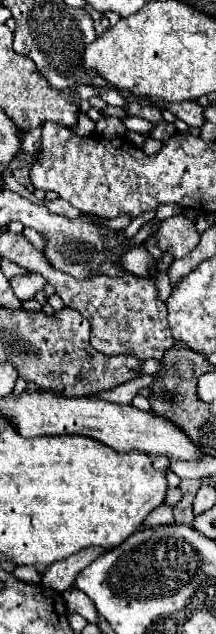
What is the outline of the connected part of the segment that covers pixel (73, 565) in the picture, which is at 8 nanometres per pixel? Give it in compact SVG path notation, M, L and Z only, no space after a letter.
M88 548L84 552L78 552L76 556L70 556L62 562L46 566L44 576L42 576L42 586L56 590L56 592L64 592L68 586L74 584L74 578L78 576L78 572L104 552L106 550L102 550L102 548Z

